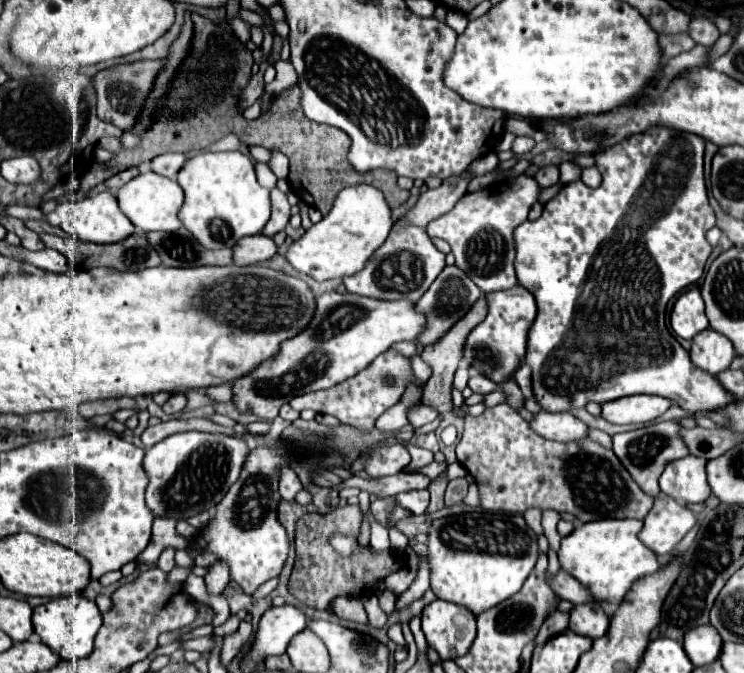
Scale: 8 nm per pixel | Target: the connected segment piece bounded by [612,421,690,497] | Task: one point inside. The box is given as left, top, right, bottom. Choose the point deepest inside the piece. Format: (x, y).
(645, 452)

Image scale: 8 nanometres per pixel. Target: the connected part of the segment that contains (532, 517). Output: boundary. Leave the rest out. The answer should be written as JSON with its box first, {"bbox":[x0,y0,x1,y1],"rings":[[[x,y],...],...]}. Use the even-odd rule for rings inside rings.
{"bbox":[524,509,542,535],"rings":[[[528,509],[528,511],[524,511],[524,519],[526,519],[528,527],[530,527],[536,535],[540,535],[540,533],[542,533],[540,515],[542,515],[542,511],[540,511],[540,509]]]}

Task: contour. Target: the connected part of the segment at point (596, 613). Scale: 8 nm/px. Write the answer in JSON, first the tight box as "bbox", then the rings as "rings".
{"bbox":[570,603,610,639],"rings":[[[596,603],[574,605],[574,609],[570,611],[570,629],[590,639],[604,635],[608,631],[608,623],[610,617],[606,615],[604,607]]]}

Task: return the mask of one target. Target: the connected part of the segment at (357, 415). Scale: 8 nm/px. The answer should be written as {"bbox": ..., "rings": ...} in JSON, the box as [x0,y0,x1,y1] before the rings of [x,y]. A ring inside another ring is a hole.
{"bbox":[290,349,424,433],"rings":[[[390,349],[384,355],[380,355],[378,359],[374,359],[372,365],[368,365],[358,375],[354,375],[354,377],[338,383],[336,387],[330,387],[330,389],[324,389],[324,391],[310,391],[310,393],[298,395],[298,397],[294,397],[290,401],[290,405],[296,411],[312,409],[312,411],[322,413],[322,415],[326,415],[326,413],[328,415],[334,415],[342,423],[352,425],[352,427],[356,427],[356,429],[360,429],[364,433],[370,433],[374,429],[376,419],[386,409],[390,409],[392,405],[396,405],[402,399],[402,395],[404,395],[404,391],[408,389],[410,383],[414,383],[420,389],[424,389],[424,383],[420,379],[416,379],[416,375],[412,371],[412,359],[410,357],[404,357],[398,351],[392,351]],[[386,379],[392,379],[392,381],[386,381]]]}

